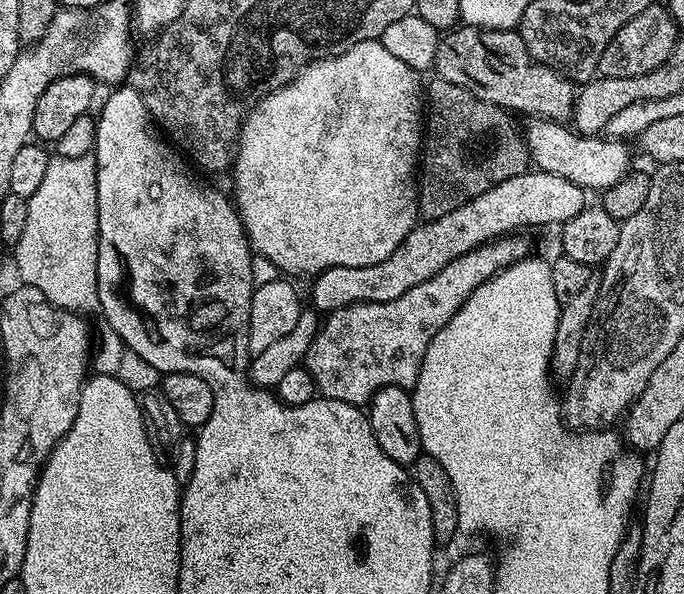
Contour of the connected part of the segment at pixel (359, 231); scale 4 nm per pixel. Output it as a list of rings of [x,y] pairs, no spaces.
[[[367,40],[350,46],[337,56],[327,56],[325,60],[315,60],[313,64],[303,68],[284,88],[265,96],[244,119],[240,128],[240,138],[234,157],[234,173],[236,172],[236,196],[234,203],[244,223],[244,233],[248,235],[248,243],[255,255],[270,258],[274,266],[285,277],[308,276],[315,278],[321,272],[334,266],[374,266],[394,250],[410,234],[410,230],[418,223],[418,161],[422,156],[422,125],[426,116],[422,111],[421,73],[416,72],[406,62],[394,58],[382,46],[379,40]]]

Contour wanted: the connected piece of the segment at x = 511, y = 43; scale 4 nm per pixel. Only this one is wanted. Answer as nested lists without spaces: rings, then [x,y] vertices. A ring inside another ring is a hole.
[[[457,26],[445,31],[438,42],[438,54],[434,72],[437,77],[446,82],[454,82],[454,86],[462,86],[470,90],[478,98],[496,104],[509,113],[521,112],[524,118],[539,118],[542,120],[567,121],[572,115],[572,107],[576,105],[577,89],[567,75],[551,68],[546,62],[533,60],[522,42],[519,31],[511,28],[469,28]]]

